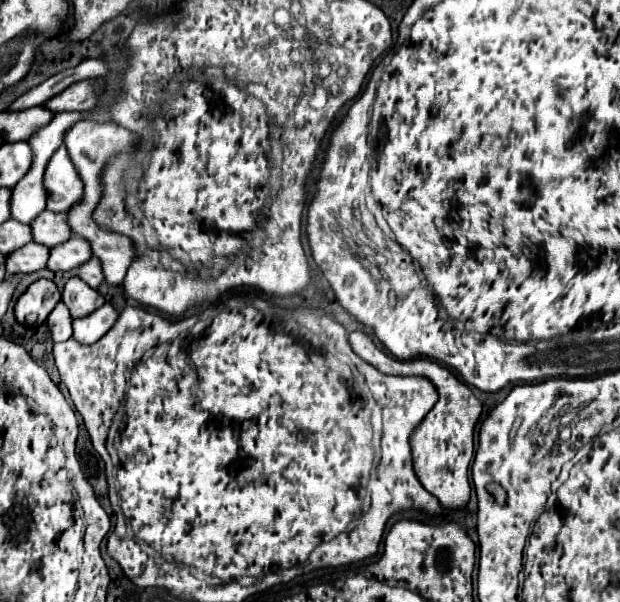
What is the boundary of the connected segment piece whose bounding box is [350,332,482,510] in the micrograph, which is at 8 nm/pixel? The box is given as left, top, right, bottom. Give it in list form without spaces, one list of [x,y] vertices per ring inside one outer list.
[[[366,332],[350,334],[352,350],[364,358],[368,364],[376,366],[384,374],[416,374],[430,378],[436,386],[440,400],[422,420],[422,424],[412,434],[412,452],[414,452],[414,470],[422,486],[434,494],[444,508],[462,510],[470,500],[470,482],[468,482],[468,464],[474,458],[474,428],[482,414],[482,402],[472,394],[472,390],[446,366],[440,366],[432,360],[396,360],[392,354],[382,352]]]

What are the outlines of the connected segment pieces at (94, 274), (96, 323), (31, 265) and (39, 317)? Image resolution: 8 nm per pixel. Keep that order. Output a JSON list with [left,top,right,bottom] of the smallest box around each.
[[78,256,104,288],[72,304,118,344],[6,242,48,274],[14,280,60,324]]

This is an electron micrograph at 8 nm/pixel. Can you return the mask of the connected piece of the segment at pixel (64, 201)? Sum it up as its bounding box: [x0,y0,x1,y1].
[44,146,84,212]

